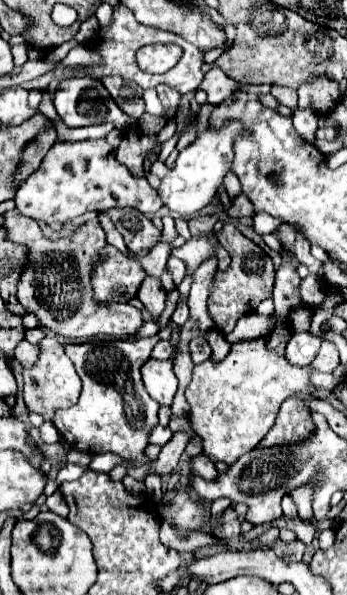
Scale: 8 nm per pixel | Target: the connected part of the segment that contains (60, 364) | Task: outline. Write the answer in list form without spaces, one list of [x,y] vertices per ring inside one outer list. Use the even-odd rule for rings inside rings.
[[[53,336],[43,338],[41,356],[39,356],[39,360],[37,360],[37,364],[33,368],[23,370],[23,380],[25,380],[23,400],[25,400],[27,408],[31,412],[41,414],[47,422],[53,420],[53,416],[55,416],[55,412],[59,408],[73,406],[77,402],[77,398],[79,398],[79,392],[81,392],[81,380],[79,380],[79,376],[75,372],[75,366],[65,356],[61,342],[57,338],[53,338]]]

